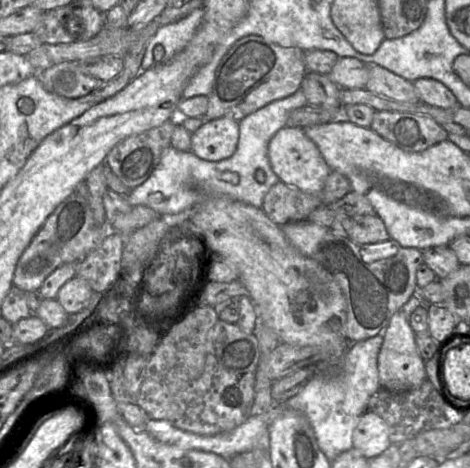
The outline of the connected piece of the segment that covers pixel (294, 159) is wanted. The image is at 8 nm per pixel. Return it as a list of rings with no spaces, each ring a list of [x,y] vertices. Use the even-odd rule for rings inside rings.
[[[290,126],[281,128],[269,142],[268,157],[280,181],[308,194],[319,195],[327,177],[332,172],[316,144],[306,136],[301,128]]]

